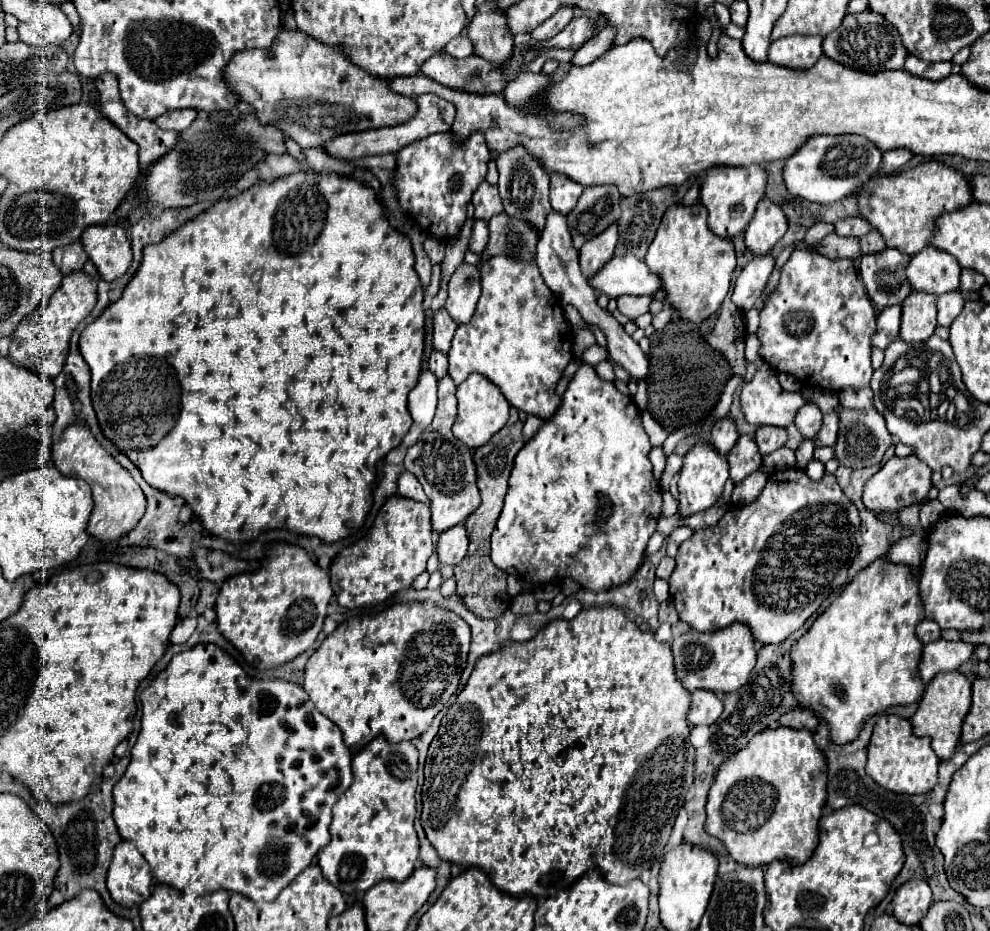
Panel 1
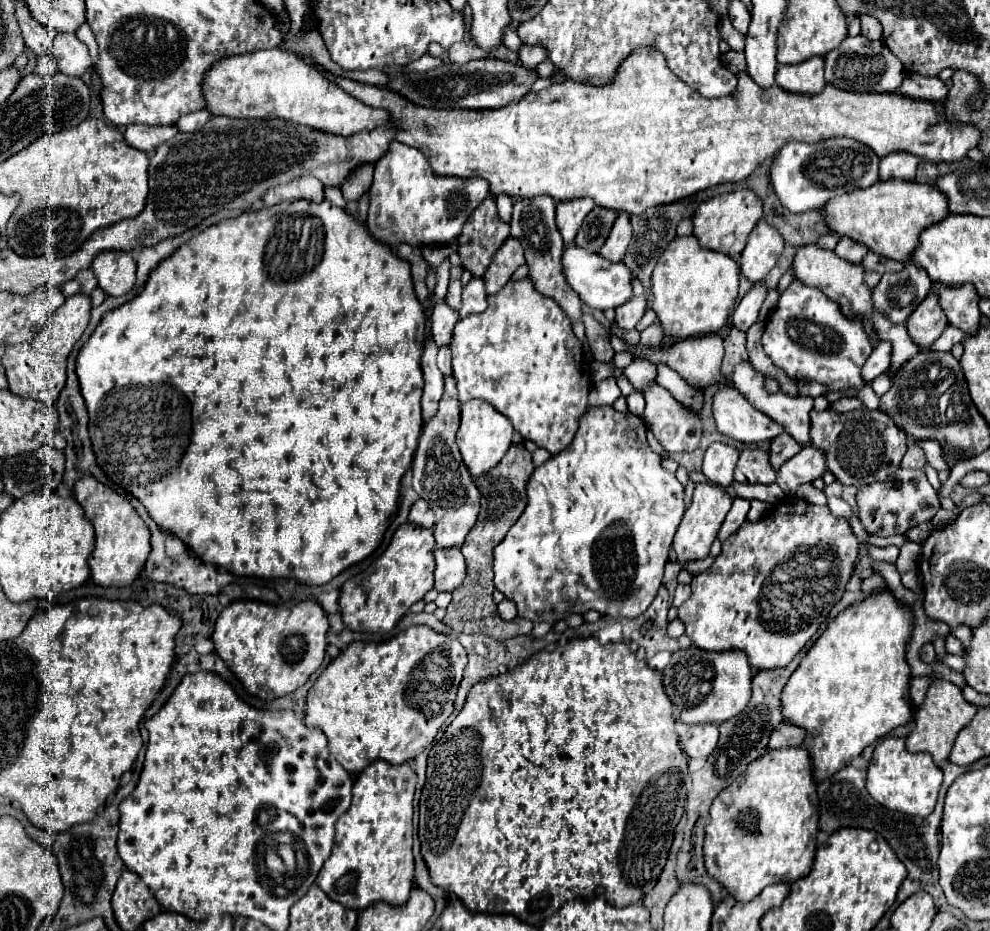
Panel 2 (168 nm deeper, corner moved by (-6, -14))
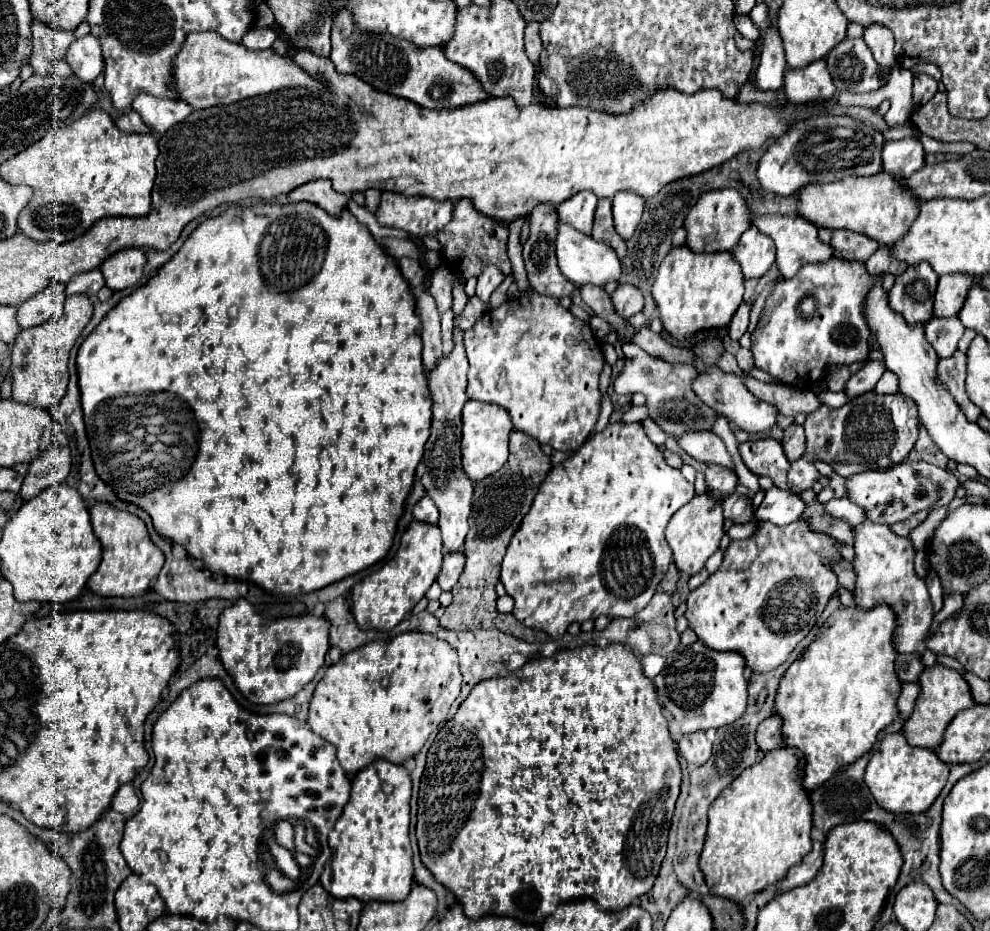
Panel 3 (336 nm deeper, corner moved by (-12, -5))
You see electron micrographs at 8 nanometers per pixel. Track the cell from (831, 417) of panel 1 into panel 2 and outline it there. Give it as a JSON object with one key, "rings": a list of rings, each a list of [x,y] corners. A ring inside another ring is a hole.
{"rings":[[[806,445],[798,455],[794,455],[780,467],[778,485],[786,495],[794,495],[800,485],[812,483],[814,479],[822,477],[824,471],[826,471],[824,455],[818,453],[816,447]]]}

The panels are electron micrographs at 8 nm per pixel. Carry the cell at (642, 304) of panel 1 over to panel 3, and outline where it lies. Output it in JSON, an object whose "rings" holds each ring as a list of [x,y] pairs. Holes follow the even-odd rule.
{"rings":[[[618,284],[612,294],[612,304],[622,318],[632,318],[644,308],[644,294],[632,284]]]}

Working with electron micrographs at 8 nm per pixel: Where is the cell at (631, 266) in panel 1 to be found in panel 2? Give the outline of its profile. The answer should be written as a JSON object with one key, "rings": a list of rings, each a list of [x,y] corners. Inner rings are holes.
{"rings":[[[568,245],[562,253],[562,267],[566,283],[578,293],[582,303],[586,303],[592,309],[600,311],[616,309],[632,297],[632,285],[630,285],[632,273],[624,263],[610,263],[608,259],[602,259],[598,253],[582,251],[576,245]]]}

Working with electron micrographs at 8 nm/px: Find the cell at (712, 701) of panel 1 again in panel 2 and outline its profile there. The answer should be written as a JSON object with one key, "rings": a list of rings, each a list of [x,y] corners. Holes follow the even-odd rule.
{"rings":[[[690,725],[686,735],[680,737],[680,747],[688,759],[708,757],[718,741],[718,727],[716,725]]]}

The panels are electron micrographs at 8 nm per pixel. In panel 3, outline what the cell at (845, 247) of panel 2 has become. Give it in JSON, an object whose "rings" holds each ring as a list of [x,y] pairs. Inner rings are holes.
{"rings":[[[836,230],[832,234],[830,244],[834,244],[836,250],[840,250],[840,256],[856,262],[866,262],[878,248],[876,240],[850,230]]]}

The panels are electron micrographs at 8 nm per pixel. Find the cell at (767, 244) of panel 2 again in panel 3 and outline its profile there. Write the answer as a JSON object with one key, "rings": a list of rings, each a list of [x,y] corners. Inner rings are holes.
{"rings":[[[750,226],[742,234],[732,254],[740,262],[744,278],[762,278],[776,262],[776,248],[772,238],[764,236],[756,226]]]}

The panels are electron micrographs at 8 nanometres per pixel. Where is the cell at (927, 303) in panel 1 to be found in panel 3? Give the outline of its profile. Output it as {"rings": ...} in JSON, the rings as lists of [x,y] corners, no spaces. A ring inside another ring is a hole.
{"rings":[[[964,274],[940,276],[934,294],[934,316],[954,318],[960,312],[970,286],[972,286],[972,278],[964,278]]]}

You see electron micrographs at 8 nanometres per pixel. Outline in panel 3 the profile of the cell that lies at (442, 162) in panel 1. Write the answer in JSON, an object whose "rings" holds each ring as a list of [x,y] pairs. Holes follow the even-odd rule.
{"rings":[[[382,192],[376,220],[382,226],[404,230],[414,238],[424,238],[438,234],[452,220],[454,204],[452,200],[438,202],[434,198],[408,198],[398,192]]]}

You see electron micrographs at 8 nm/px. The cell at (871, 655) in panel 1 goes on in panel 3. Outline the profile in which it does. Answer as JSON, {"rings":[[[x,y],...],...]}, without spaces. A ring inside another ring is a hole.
{"rings":[[[880,604],[874,608],[842,608],[836,610],[818,630],[816,640],[806,648],[802,658],[790,664],[784,678],[778,686],[776,696],[776,712],[784,718],[782,738],[786,746],[800,748],[806,756],[806,790],[814,790],[824,784],[834,772],[850,766],[862,754],[870,752],[874,746],[878,732],[900,718],[900,710],[896,706],[902,682],[896,676],[894,660],[898,656],[894,648],[894,634],[898,628],[898,618],[892,606]]]}

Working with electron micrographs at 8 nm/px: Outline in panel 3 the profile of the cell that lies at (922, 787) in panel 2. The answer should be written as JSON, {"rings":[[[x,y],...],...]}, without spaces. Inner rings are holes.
{"rings":[[[886,734],[880,746],[872,752],[872,758],[866,766],[868,788],[872,796],[892,812],[924,812],[942,792],[948,780],[948,764],[938,758],[934,750],[912,748],[908,746],[904,734]]]}

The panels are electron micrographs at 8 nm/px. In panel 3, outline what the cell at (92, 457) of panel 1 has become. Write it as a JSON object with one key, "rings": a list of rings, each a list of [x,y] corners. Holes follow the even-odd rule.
{"rings":[[[94,502],[90,506],[90,518],[94,532],[102,544],[102,562],[98,570],[88,578],[88,588],[100,596],[140,596],[148,590],[152,578],[158,576],[164,554],[152,542],[146,524],[136,514],[118,510],[108,502]]]}

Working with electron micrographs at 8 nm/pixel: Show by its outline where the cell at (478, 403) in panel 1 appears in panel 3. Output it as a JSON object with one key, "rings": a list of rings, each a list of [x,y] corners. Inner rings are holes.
{"rings":[[[468,400],[462,410],[462,466],[466,474],[472,478],[472,482],[478,482],[494,472],[498,472],[504,462],[508,460],[508,436],[512,432],[512,422],[508,416],[508,410],[486,404],[480,400]]]}

